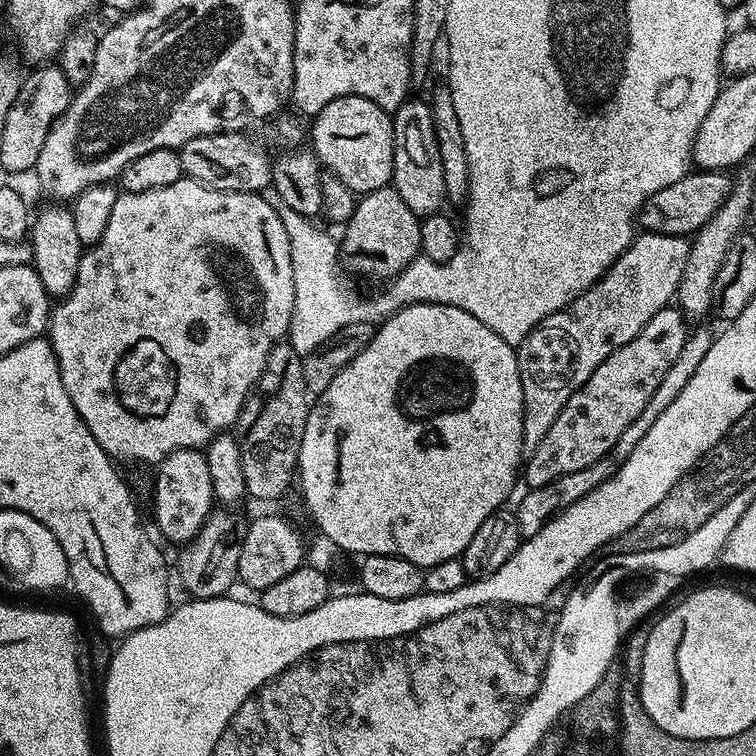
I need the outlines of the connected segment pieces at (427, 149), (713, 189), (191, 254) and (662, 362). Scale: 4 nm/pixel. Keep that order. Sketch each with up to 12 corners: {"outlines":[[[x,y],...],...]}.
{"outlines":[[[432,109],[391,113],[391,187],[418,217],[445,207]],[[689,171],[640,207],[645,232],[691,237],[733,177]],[[121,191],[46,338],[113,461],[239,421],[294,314],[258,192]],[[658,310],[562,406],[522,480],[586,470],[642,414],[690,335]]]}

